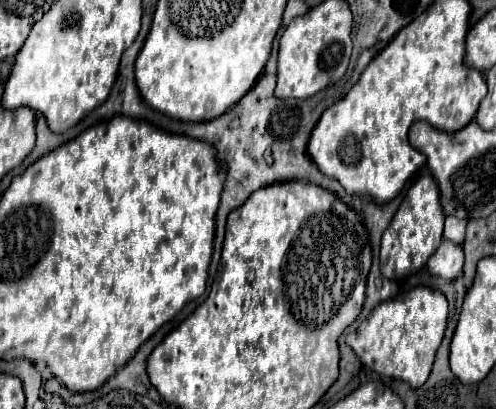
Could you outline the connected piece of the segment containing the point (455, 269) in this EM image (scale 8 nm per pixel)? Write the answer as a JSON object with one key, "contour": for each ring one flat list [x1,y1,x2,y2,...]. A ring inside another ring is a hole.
{"contour":[[443,241,439,249,429,257,427,269,431,275,443,279,457,279,463,273,463,247,451,241]]}

